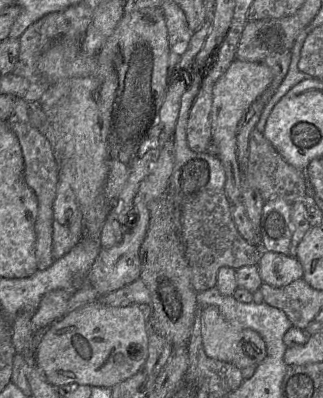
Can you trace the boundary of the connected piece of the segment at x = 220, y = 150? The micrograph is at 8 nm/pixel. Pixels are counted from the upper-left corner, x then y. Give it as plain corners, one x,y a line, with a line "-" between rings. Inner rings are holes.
237,58
213,87
211,107
211,145
214,155
221,161
226,175
225,194
232,204
241,200
241,170
237,158
237,126
249,106
267,89
272,80
270,68
261,62
246,62

